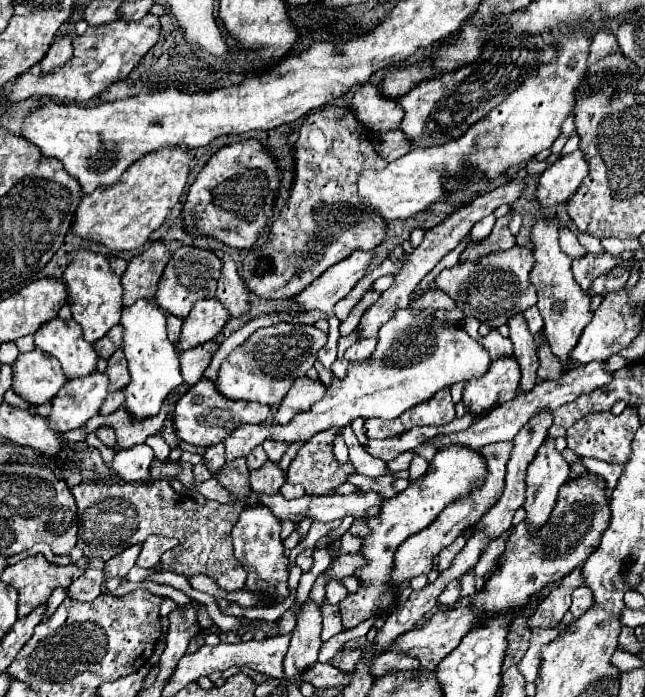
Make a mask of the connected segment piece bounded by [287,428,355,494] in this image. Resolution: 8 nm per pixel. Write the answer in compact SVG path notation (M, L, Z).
M341 428L325 430L307 440L287 470L287 482L301 484L307 494L327 494L355 472L353 464L339 464L333 456L333 436Z

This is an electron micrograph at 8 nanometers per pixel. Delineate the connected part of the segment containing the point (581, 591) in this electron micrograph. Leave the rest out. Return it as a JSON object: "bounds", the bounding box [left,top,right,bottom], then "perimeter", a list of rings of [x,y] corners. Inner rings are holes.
{"bounds":[571,586,593,618],"perimeter":[[[579,586],[573,590],[573,604],[571,604],[571,612],[575,618],[579,618],[589,606],[593,604],[593,594],[587,586]]]}

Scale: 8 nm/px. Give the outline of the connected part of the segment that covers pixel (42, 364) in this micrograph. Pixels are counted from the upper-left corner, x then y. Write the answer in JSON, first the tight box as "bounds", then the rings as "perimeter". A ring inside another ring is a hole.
{"bounds":[13,348,67,404],"perimeter":[[[35,348],[13,364],[13,390],[29,404],[49,402],[67,382],[57,358]]]}

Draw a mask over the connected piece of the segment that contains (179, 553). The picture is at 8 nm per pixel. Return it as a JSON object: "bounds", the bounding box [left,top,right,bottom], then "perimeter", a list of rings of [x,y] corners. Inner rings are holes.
{"bounds":[71,458,251,592],"perimeter":[[[235,458],[233,462],[227,462],[223,470],[215,474],[215,478],[225,490],[231,492],[235,502],[219,504],[213,500],[205,500],[205,504],[199,504],[197,500],[191,500],[191,496],[175,492],[167,480],[151,482],[145,486],[137,482],[125,482],[125,484],[81,482],[71,490],[79,508],[77,548],[87,558],[109,560],[127,548],[127,542],[123,542],[125,546],[121,546],[121,540],[137,540],[137,542],[129,542],[131,546],[131,544],[139,544],[143,538],[151,534],[179,538],[181,544],[161,556],[160,569],[138,567],[126,575],[127,579],[130,582],[141,582],[149,576],[165,571],[185,574],[187,578],[193,578],[197,574],[207,574],[219,584],[223,592],[241,590],[245,586],[247,572],[233,554],[231,528],[239,518],[239,510],[243,510],[245,506],[245,498],[251,494],[249,468],[245,464],[245,458]],[[101,494],[105,494],[105,508],[101,504]]]}

